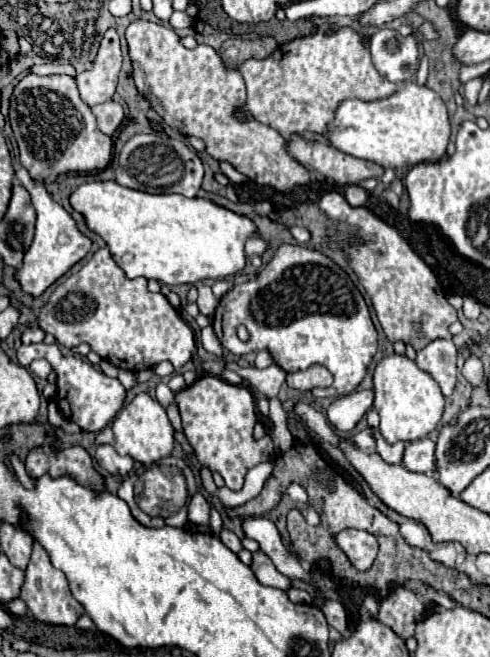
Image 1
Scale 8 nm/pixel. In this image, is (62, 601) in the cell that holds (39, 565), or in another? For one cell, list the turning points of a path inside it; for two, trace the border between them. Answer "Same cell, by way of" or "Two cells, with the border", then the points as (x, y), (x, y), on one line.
Same cell, by way of (54, 603)

